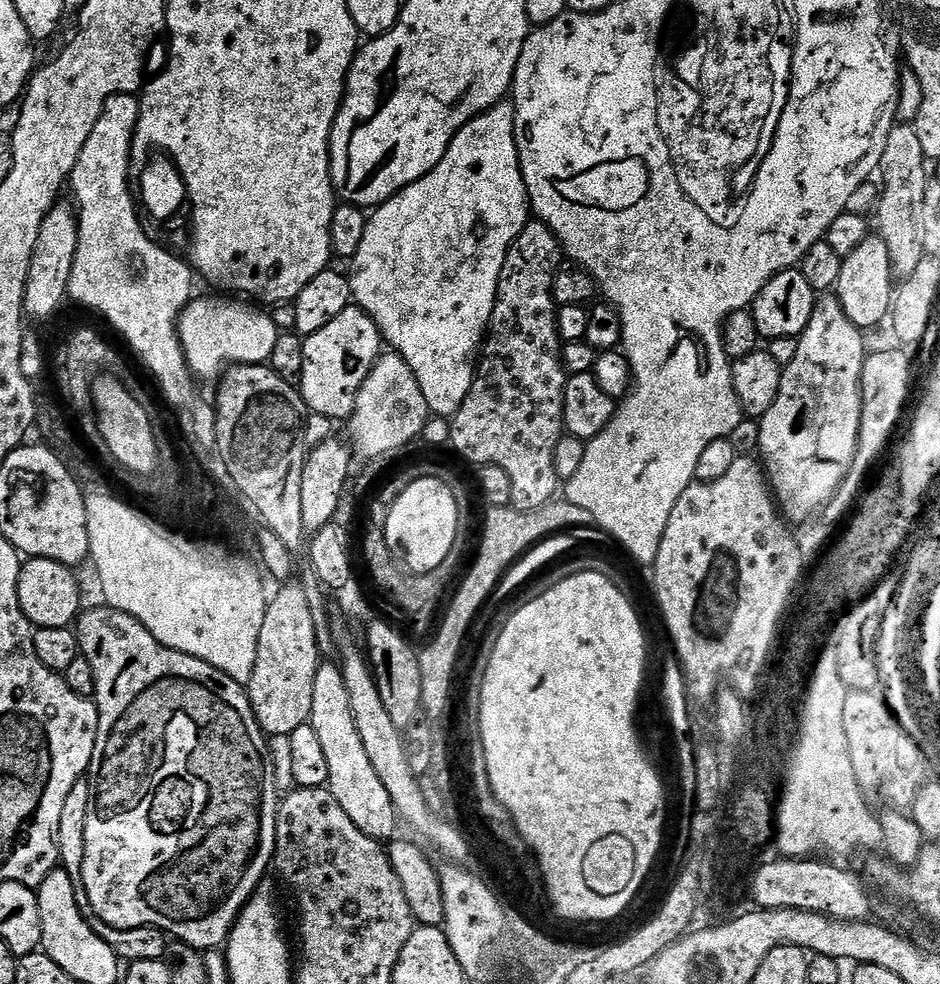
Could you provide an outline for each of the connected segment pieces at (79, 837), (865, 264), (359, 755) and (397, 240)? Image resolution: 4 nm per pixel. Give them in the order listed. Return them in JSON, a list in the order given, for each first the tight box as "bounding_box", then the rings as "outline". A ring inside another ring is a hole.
[{"bounding_box":[56,778,170,961],"outline":[[[81,778],[74,786],[74,790],[70,790],[70,794],[66,794],[66,806],[62,806],[62,819],[58,822],[56,841],[60,851],[59,863],[62,865],[62,870],[66,874],[70,874],[70,883],[74,886],[74,902],[78,902],[78,910],[82,914],[82,918],[86,918],[90,930],[94,930],[94,934],[102,937],[114,949],[121,961],[164,960],[170,940],[160,929],[115,928],[109,924],[104,924],[102,918],[98,918],[96,911],[90,906],[90,898],[86,894],[84,883],[82,882],[82,862],[86,854],[86,818],[90,810],[91,797],[92,791],[87,779]]]},{"bounding_box":[834,234,894,330],"outline":[[[870,234],[864,239],[862,246],[858,246],[858,250],[844,257],[842,274],[834,292],[840,297],[840,305],[842,310],[846,310],[846,318],[850,318],[850,322],[854,322],[861,330],[876,328],[883,320],[885,323],[889,319],[894,295],[894,277],[890,250],[886,250],[886,242],[879,234]]]},{"bounding_box":[310,662,397,842],"outline":[[[322,662],[318,666],[318,674],[314,677],[314,698],[310,705],[310,723],[326,753],[326,766],[330,769],[326,787],[334,794],[334,802],[346,810],[350,822],[354,822],[362,834],[381,842],[391,841],[397,835],[396,807],[394,802],[390,802],[390,794],[386,786],[382,786],[382,778],[378,778],[366,754],[366,746],[362,746],[358,726],[354,726],[350,693],[346,691],[346,678],[342,678],[339,663]]]},{"bounding_box":[350,102,530,418],"outline":[[[501,102],[492,108],[487,108],[486,111],[475,116],[469,124],[462,126],[462,130],[458,130],[458,134],[450,142],[450,146],[444,157],[438,162],[438,166],[434,166],[434,170],[430,170],[413,184],[407,184],[400,192],[395,192],[386,203],[379,205],[368,217],[362,246],[358,246],[358,254],[354,254],[350,261],[352,298],[355,307],[361,308],[378,326],[383,343],[391,351],[397,352],[410,366],[410,370],[414,370],[414,378],[418,378],[418,386],[422,386],[422,394],[426,394],[426,406],[433,417],[451,418],[455,416],[462,406],[466,394],[470,394],[472,379],[476,376],[478,353],[486,339],[502,266],[506,262],[506,254],[510,250],[514,238],[518,238],[518,234],[522,234],[522,230],[528,225],[529,219],[530,201],[524,175],[520,169],[518,146],[514,138],[514,110],[511,103],[508,102]]]}]

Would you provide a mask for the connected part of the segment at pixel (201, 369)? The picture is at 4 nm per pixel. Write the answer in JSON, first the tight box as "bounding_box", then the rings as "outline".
{"bounding_box":[180,296,280,382],"outline":[[[204,296],[201,300],[193,298],[180,315],[180,345],[192,375],[200,382],[215,381],[225,369],[234,364],[262,364],[271,361],[274,342],[278,342],[280,337],[267,311],[259,312],[251,308],[256,306],[236,298],[224,299],[228,300],[219,300],[216,296]]]}

